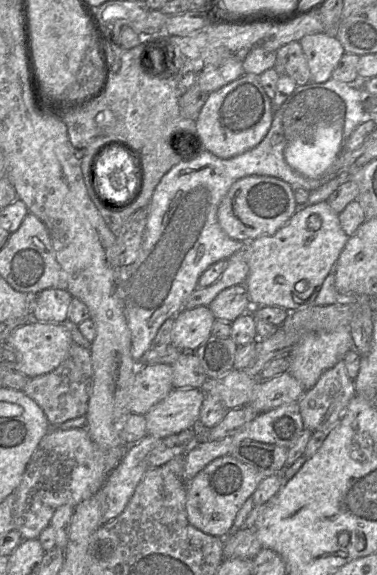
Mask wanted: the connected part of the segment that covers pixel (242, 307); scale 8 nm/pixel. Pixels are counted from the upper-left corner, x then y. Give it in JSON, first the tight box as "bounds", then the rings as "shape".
{"bounds":[208,285,251,322],"shape":[[[233,285],[219,292],[208,305],[216,320],[232,322],[251,311],[251,302],[243,285]]]}

